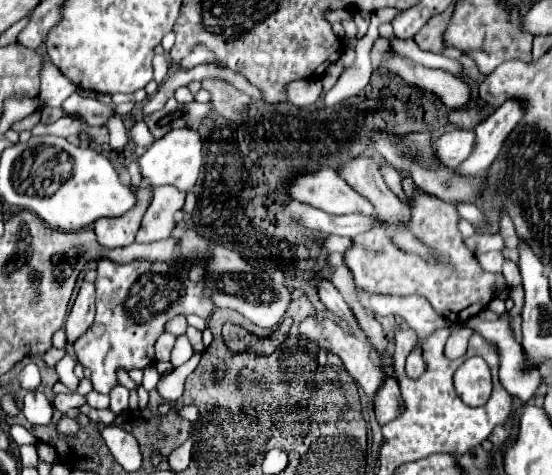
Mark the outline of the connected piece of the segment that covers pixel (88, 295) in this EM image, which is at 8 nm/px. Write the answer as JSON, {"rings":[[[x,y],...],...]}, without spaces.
{"rings":[[[82,282],[74,306],[64,324],[66,342],[74,344],[92,326],[92,320],[94,320],[94,284]]]}

